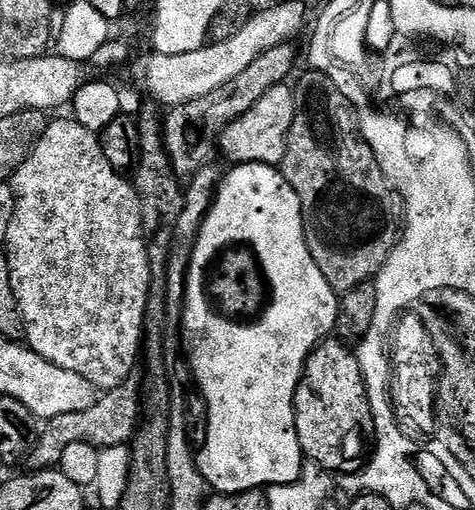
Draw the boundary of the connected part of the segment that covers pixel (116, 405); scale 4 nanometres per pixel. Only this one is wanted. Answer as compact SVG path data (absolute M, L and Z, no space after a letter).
M135 372L125 378L116 388L105 391L92 408L84 408L84 412L68 412L65 416L49 419L41 427L36 448L25 460L31 471L48 470L57 467L60 456L72 444L92 444L97 450L125 446L138 433L144 418L144 378Z

